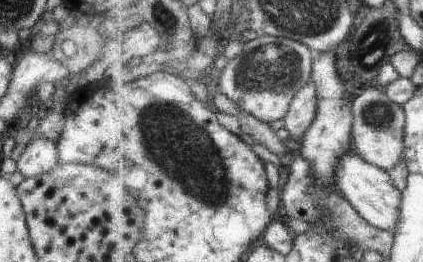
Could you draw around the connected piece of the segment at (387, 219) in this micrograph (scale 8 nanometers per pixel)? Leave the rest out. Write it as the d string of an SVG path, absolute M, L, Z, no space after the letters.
M354 150L346 154L339 164L337 189L338 193L346 198L366 221L390 233L395 232L397 223L401 219L403 192L397 188L388 172L370 164Z

